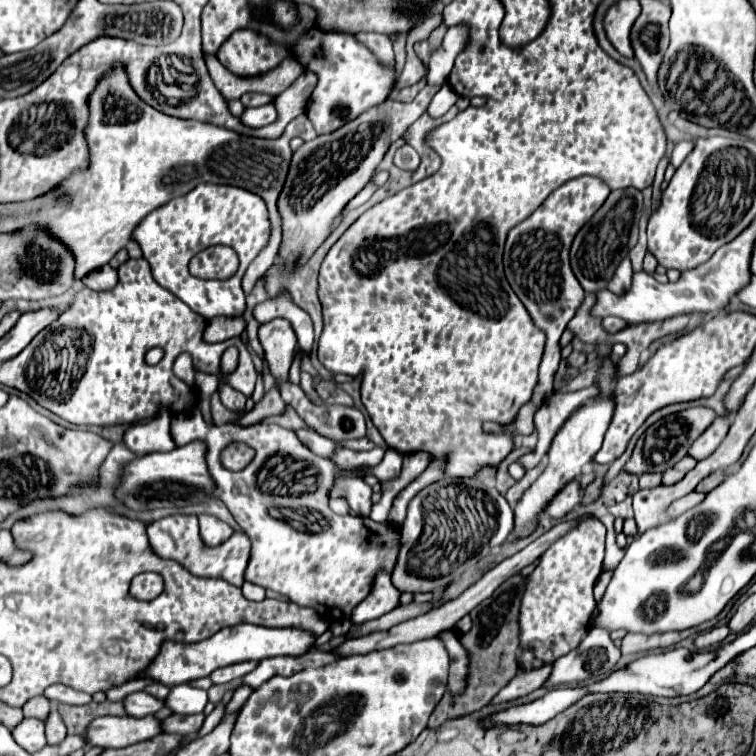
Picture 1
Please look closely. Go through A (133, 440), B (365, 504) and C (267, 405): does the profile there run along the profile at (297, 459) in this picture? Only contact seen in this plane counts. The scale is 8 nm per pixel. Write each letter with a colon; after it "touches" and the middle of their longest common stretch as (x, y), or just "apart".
A: touches (171, 432)
B: touches (335, 485)
C: touches (248, 425)

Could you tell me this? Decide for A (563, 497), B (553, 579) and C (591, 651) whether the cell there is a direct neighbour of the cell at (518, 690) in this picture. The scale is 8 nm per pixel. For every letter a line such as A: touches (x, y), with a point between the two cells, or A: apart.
A: apart
B: touches (538, 667)
C: touches (548, 675)

